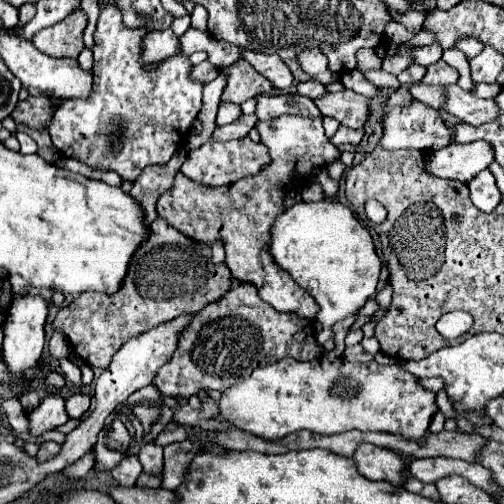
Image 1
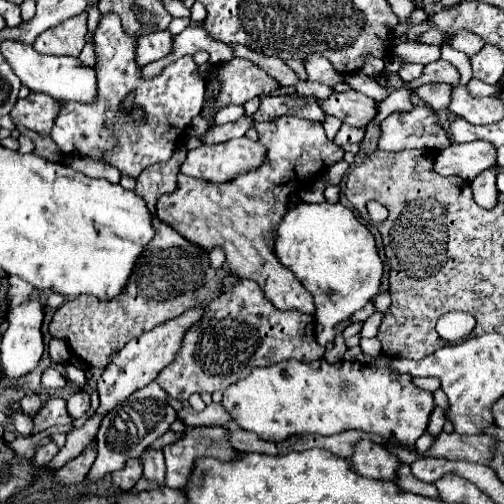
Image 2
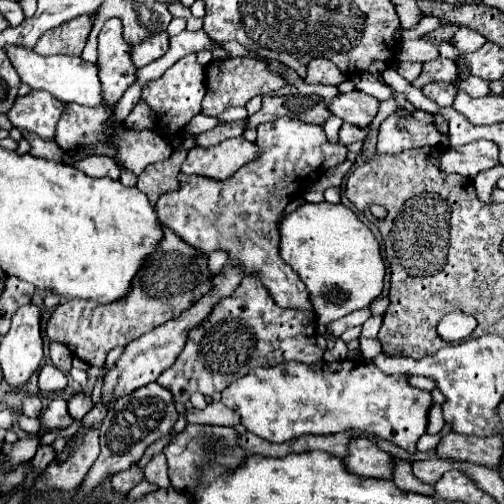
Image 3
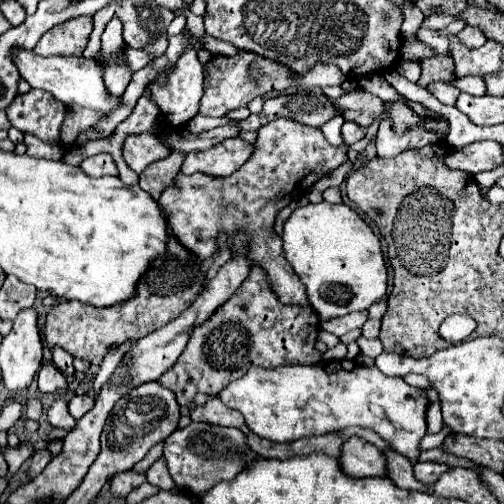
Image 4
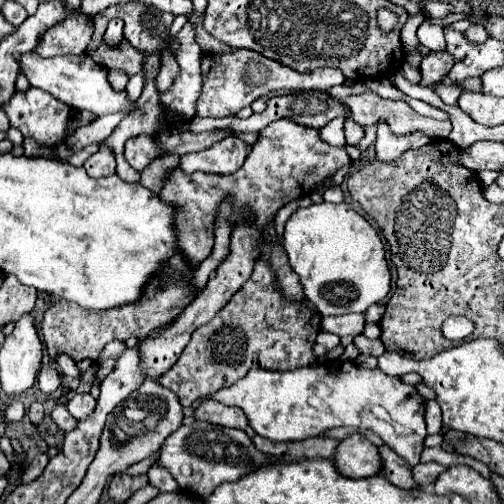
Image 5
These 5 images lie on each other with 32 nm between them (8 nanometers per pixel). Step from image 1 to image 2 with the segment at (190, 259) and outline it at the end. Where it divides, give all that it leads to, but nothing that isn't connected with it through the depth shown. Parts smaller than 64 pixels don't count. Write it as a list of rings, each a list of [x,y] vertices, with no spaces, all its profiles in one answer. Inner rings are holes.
[[[154,220],[154,228],[158,232],[156,240],[152,240],[148,250],[140,256],[126,290],[118,298],[102,302],[94,296],[78,296],[62,304],[48,326],[52,338],[66,340],[72,352],[94,368],[106,368],[110,352],[122,348],[128,340],[218,296],[226,270],[212,270],[208,252],[184,240],[164,222]],[[148,294],[162,294],[162,298],[154,300]]]

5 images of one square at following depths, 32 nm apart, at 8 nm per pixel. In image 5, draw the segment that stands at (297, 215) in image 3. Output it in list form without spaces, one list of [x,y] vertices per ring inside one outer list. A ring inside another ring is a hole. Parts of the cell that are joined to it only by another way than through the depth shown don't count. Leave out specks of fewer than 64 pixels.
[[[320,202],[296,210],[286,222],[282,240],[290,266],[298,274],[304,288],[304,296],[316,304],[322,316],[338,316],[350,312],[362,314],[372,304],[380,304],[390,292],[392,274],[386,262],[384,244],[374,226],[346,202]],[[336,284],[348,284],[356,296],[344,300],[332,294],[332,286]]]

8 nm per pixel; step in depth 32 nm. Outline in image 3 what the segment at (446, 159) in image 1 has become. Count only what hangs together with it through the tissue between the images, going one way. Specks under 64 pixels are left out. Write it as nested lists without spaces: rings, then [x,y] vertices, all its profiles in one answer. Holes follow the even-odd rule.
[[[490,140],[470,142],[458,148],[448,148],[440,158],[440,168],[444,172],[458,172],[474,178],[482,170],[490,170],[500,164],[500,148]]]

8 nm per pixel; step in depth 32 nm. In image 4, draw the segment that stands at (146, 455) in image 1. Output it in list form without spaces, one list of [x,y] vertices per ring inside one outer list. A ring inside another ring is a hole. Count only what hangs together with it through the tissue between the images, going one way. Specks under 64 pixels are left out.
[[[162,458],[156,460],[156,462],[148,468],[146,478],[148,478],[148,482],[150,482],[152,486],[158,486],[160,490],[174,490],[174,488],[176,488],[176,484],[174,484],[172,476],[168,474],[168,468],[164,466],[164,460],[162,460]]]

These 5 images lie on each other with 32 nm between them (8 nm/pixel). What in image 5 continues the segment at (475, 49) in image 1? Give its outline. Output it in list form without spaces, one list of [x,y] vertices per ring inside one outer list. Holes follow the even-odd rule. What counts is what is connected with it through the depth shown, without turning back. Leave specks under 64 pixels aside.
[[[474,24],[474,26],[470,26],[464,34],[466,34],[466,38],[468,38],[470,42],[484,42],[484,40],[488,38],[488,32],[484,30],[482,24]]]

